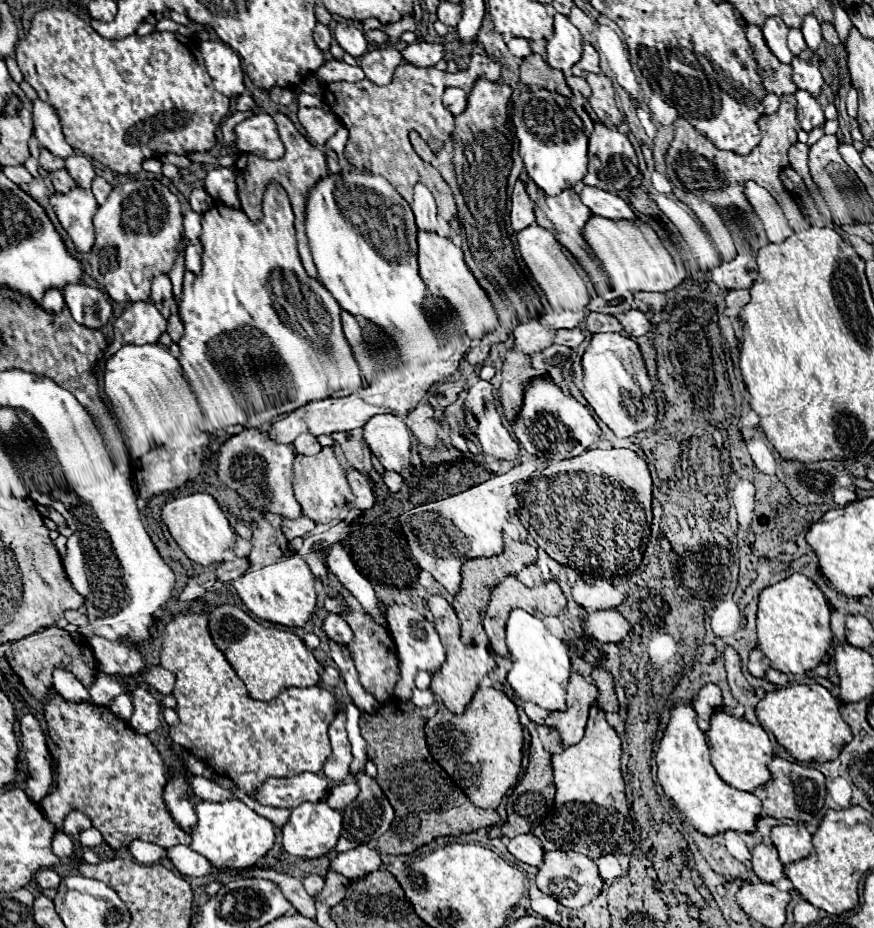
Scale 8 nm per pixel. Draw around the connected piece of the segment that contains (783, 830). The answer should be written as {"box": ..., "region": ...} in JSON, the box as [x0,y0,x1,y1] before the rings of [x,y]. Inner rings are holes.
{"box":[772,822,812,864],"region":[[[802,822],[780,824],[772,828],[772,844],[776,846],[782,864],[792,864],[812,852],[812,836]]]}

